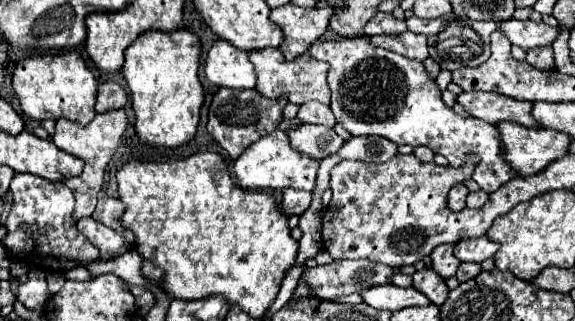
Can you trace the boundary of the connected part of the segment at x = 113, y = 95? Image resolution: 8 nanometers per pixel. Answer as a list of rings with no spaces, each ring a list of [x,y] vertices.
[[[105,82],[105,84],[99,86],[97,104],[95,104],[95,110],[97,112],[117,110],[117,108],[123,108],[125,104],[127,104],[127,94],[125,94],[125,90],[119,84]]]

